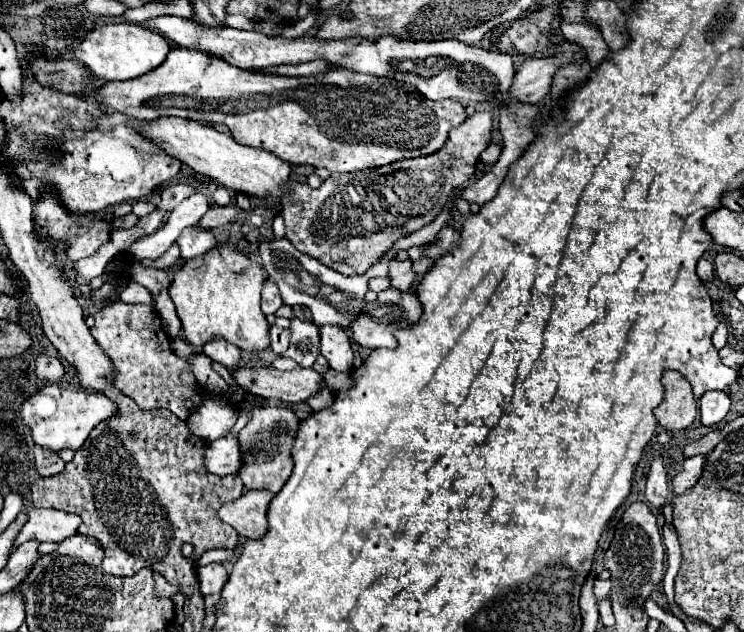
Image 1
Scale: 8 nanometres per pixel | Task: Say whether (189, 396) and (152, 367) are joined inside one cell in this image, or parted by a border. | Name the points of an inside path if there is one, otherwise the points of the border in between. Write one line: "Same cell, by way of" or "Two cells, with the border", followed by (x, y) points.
Same cell, by way of (167, 382)

